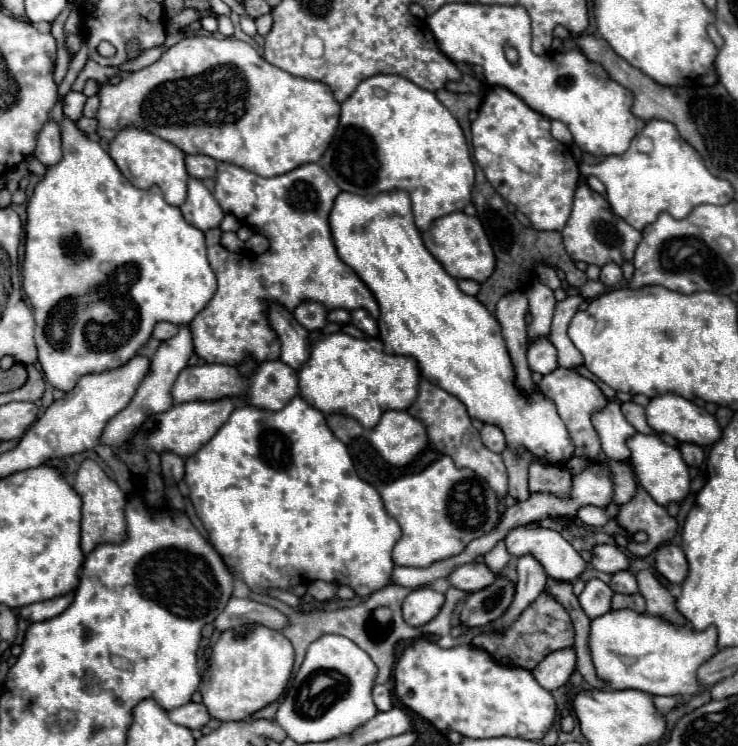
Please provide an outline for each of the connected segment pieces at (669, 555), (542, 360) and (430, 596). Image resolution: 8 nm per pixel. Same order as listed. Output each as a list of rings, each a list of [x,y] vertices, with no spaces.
[[[672,543],[662,545],[656,555],[656,571],[664,575],[670,583],[682,585],[688,575],[688,561],[684,557],[684,551]]]
[[[538,339],[528,347],[528,365],[532,371],[538,371],[542,375],[552,373],[558,367],[556,361],[556,349],[548,339]]]
[[[420,587],[420,589],[414,589],[406,601],[404,601],[404,621],[412,627],[418,627],[418,625],[426,625],[428,621],[432,621],[440,609],[444,605],[444,595],[430,589],[430,587]]]

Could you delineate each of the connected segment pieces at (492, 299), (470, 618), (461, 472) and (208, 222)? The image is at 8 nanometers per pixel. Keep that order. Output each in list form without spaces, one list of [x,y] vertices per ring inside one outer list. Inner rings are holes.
[[[478,169],[476,173],[476,185],[472,189],[472,203],[478,211],[478,217],[486,229],[486,235],[490,237],[490,243],[494,247],[494,255],[496,255],[496,269],[494,273],[482,283],[480,293],[476,295],[476,299],[490,311],[494,313],[494,307],[498,303],[500,297],[504,297],[506,293],[512,293],[516,289],[522,289],[524,285],[528,287],[530,281],[530,273],[532,267],[540,261],[544,261],[548,267],[552,269],[562,269],[566,273],[566,281],[572,287],[580,287],[584,285],[584,281],[588,279],[584,271],[578,271],[574,261],[568,257],[564,245],[562,245],[562,235],[558,231],[536,231],[534,227],[522,227],[516,217],[508,211],[506,201],[494,191],[494,187],[486,181],[484,173]]]
[[[498,575],[492,585],[470,593],[460,613],[464,627],[484,627],[502,617],[516,593],[516,583]]]
[[[442,455],[426,469],[404,475],[380,491],[386,511],[398,521],[402,537],[394,545],[396,565],[430,567],[436,561],[454,557],[466,545],[498,525],[498,495],[472,469],[458,469],[452,457]]]
[[[194,177],[188,179],[188,195],[186,195],[186,201],[180,205],[180,211],[188,223],[196,225],[202,231],[218,227],[224,219],[224,213],[218,201],[202,185],[202,181]]]

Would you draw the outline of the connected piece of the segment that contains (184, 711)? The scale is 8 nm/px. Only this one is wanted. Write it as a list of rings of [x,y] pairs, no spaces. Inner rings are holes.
[[[192,701],[182,705],[182,707],[172,709],[168,715],[174,723],[184,725],[188,729],[202,729],[210,721],[206,705],[204,703],[192,703]]]

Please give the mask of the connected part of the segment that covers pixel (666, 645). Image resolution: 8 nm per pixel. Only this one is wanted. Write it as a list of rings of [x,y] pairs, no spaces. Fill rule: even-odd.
[[[612,609],[602,617],[592,619],[590,655],[598,679],[612,689],[640,689],[650,695],[698,695],[694,673],[702,661],[718,653],[718,633],[712,627],[694,631],[674,625],[664,617],[634,613],[632,609]]]

